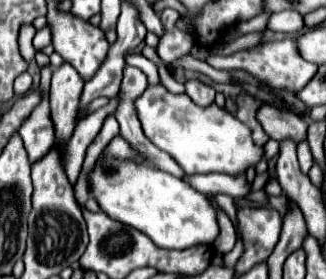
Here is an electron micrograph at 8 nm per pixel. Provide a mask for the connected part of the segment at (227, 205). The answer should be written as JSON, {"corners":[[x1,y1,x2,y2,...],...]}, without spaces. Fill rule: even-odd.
{"corners":[[219,194,214,197,216,203,222,208,227,215,230,217,233,225,236,228,238,237,240,236,239,230,238,230,238,222,237,222,237,209,234,206,234,199,228,195]]}

